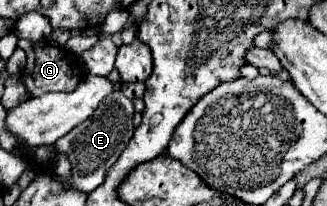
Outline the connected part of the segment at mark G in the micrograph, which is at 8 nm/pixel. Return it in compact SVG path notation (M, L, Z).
M18 39L18 47L26 51L26 69L22 73L30 95L48 91L74 91L82 79L82 67L72 51L54 47L48 41L32 43Z

